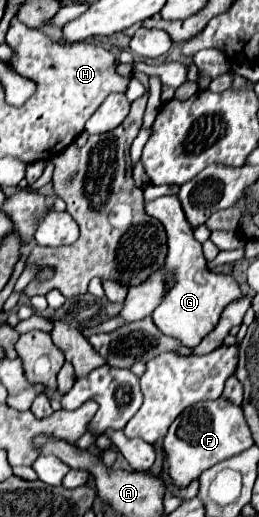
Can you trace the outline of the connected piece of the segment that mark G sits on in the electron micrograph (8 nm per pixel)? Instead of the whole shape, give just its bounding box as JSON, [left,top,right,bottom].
[146,196,242,348]

